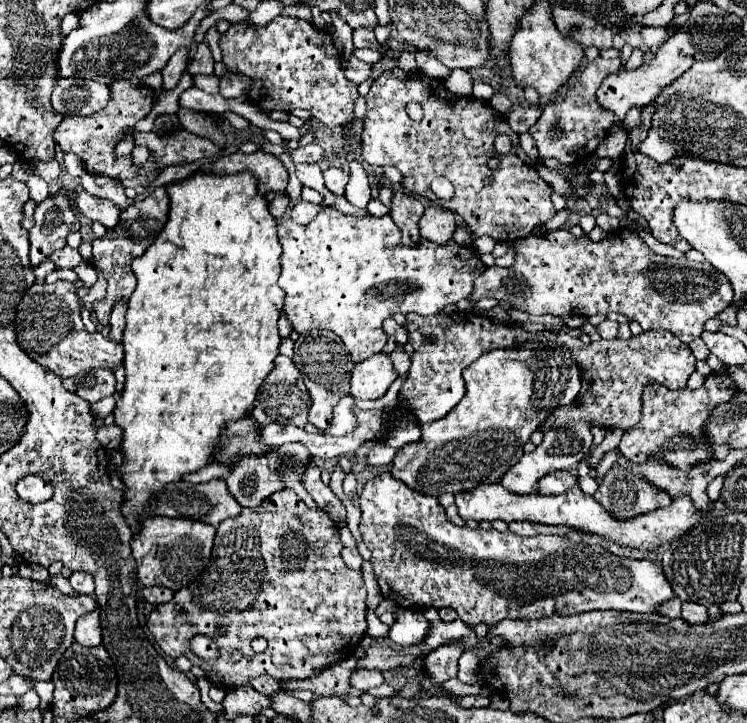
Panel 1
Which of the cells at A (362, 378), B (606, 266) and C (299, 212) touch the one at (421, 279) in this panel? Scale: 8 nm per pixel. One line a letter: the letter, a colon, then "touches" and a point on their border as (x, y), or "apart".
A: touches (367, 357)
B: touches (474, 282)
C: touches (307, 223)

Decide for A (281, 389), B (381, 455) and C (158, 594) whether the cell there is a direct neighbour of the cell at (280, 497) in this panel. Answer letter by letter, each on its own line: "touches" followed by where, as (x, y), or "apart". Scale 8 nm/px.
A: apart
B: apart
C: touches (167, 601)

